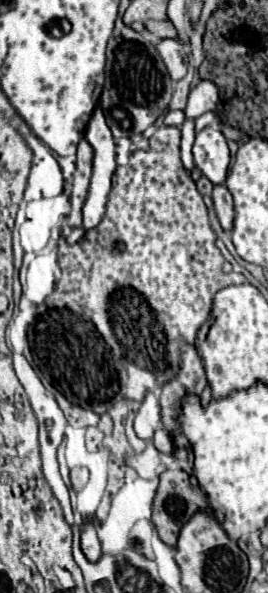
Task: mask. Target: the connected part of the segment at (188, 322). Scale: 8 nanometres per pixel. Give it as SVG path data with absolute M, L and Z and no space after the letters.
M158 127L152 137L150 137L150 149L148 151L134 151L130 155L128 165L116 167L112 175L112 191L106 203L106 213L104 219L100 221L98 227L86 231L84 239L78 241L76 245L68 245L64 239L60 239L60 249L58 249L58 265L60 265L60 279L54 287L54 291L36 307L36 321L34 321L34 339L32 339L32 357L40 373L44 373L44 379L58 389L72 405L78 405L82 409L90 409L94 413L106 413L116 399L130 399L130 401L142 401L142 397L166 381L174 377L178 371L178 341L186 337L186 341L196 341L196 333L200 325L208 319L214 295L228 287L228 285L238 285L244 283L246 279L240 273L224 273L222 263L224 257L214 245L216 233L212 231L208 223L208 213L202 201L202 195L198 193L194 181L190 179L190 173L182 167L180 161L180 129L178 127Z

